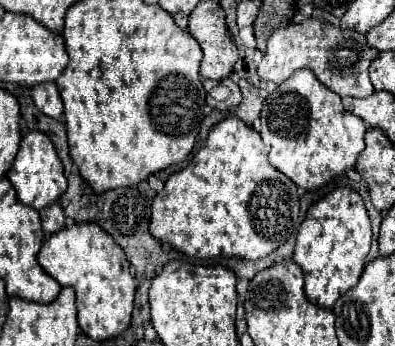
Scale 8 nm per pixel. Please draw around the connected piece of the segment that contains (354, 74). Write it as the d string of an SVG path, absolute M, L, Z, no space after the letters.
M308 18L300 24L290 24L286 28L276 30L268 40L268 50L258 66L258 74L264 80L282 84L296 70L310 68L318 80L336 92L340 98L366 98L374 92L372 82L368 78L368 66L376 58L378 50L370 48L366 36L356 30L342 30L338 26L330 26L322 20Z

